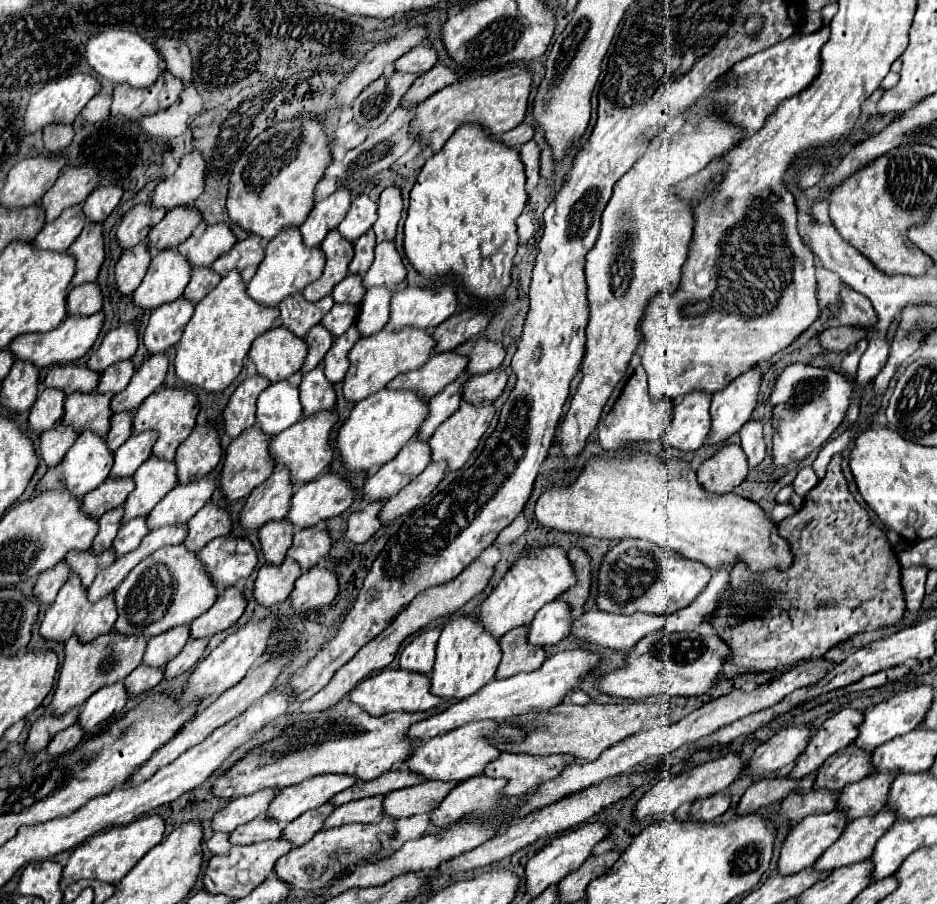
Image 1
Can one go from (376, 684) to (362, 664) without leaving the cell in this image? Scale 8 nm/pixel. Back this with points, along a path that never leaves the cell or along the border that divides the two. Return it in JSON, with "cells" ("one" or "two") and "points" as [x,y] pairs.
{"cells":"two","points":[[349,696],[349,693],[352,693],[361,681],[364,681],[372,674],[388,668]]}

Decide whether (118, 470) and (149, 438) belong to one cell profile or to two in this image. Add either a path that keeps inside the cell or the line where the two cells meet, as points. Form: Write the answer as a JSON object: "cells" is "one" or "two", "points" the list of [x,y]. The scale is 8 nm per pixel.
{"cells":"one","points":[[138,456],[142,445]]}

